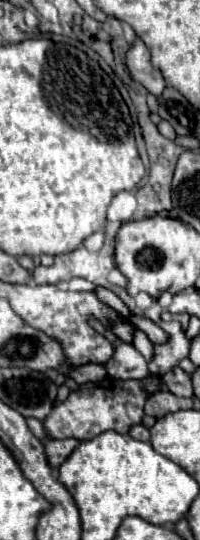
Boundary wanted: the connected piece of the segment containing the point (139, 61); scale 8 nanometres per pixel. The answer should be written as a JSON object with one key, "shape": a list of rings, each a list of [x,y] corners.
{"shape":[[[139,39],[135,41],[135,45],[127,53],[127,67],[131,71],[131,77],[137,83],[141,83],[155,97],[159,97],[165,91],[167,83],[165,83],[161,71],[157,71],[151,65],[151,53],[149,53],[149,49]]]}

